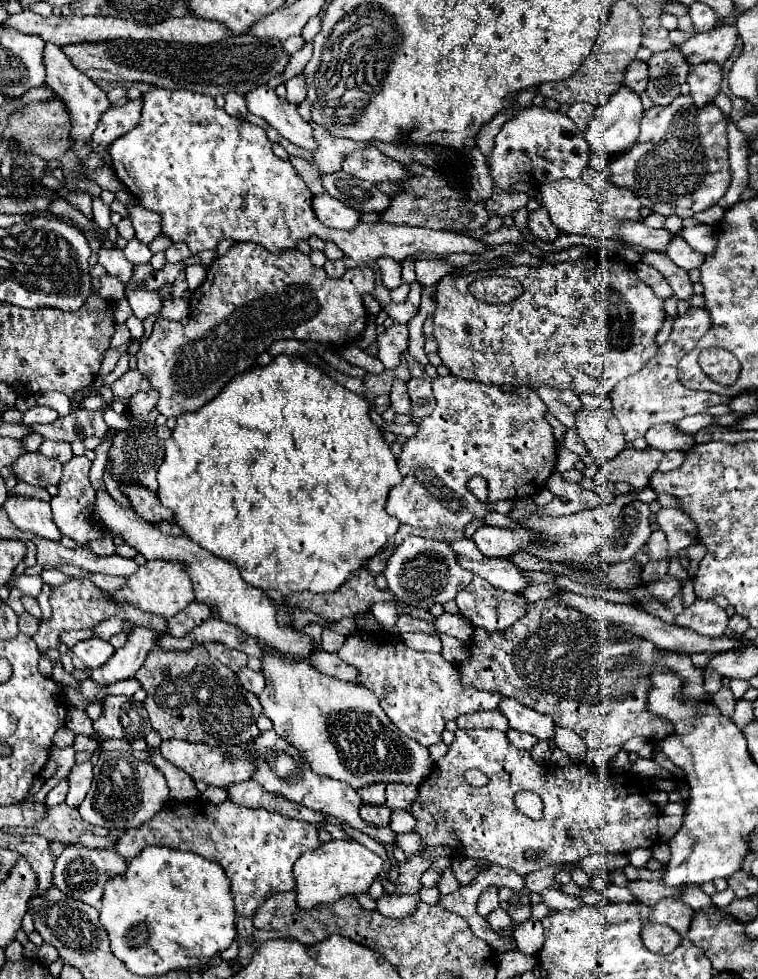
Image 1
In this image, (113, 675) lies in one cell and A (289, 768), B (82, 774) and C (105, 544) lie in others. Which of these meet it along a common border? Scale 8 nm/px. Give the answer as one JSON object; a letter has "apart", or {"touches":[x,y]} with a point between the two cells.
{"A":"apart","B":"apart","C":"apart"}

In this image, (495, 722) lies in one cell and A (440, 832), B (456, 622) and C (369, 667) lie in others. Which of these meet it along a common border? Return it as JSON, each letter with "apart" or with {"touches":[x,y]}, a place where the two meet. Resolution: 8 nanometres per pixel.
{"A":{"touches":[482,728]},"B":"apart","C":{"touches":[474,711]}}

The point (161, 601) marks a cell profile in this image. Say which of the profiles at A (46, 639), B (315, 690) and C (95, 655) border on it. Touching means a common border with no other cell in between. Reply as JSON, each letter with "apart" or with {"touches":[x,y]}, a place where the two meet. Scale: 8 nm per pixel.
{"A":{"touches":[135,606]},"B":{"touches":[186,568]},"C":"apart"}

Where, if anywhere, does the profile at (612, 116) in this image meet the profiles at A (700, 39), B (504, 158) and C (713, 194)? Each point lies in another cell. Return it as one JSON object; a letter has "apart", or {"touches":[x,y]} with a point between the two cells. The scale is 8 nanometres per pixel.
{"A":"apart","B":{"touches":[585,140]},"C":{"touches":[634,141]}}

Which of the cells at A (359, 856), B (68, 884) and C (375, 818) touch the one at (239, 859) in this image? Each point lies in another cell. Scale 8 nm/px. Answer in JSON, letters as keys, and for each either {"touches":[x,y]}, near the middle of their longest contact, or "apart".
{"A":{"touches":[298,859]},"B":{"touches":[121,854]},"C":"apart"}

